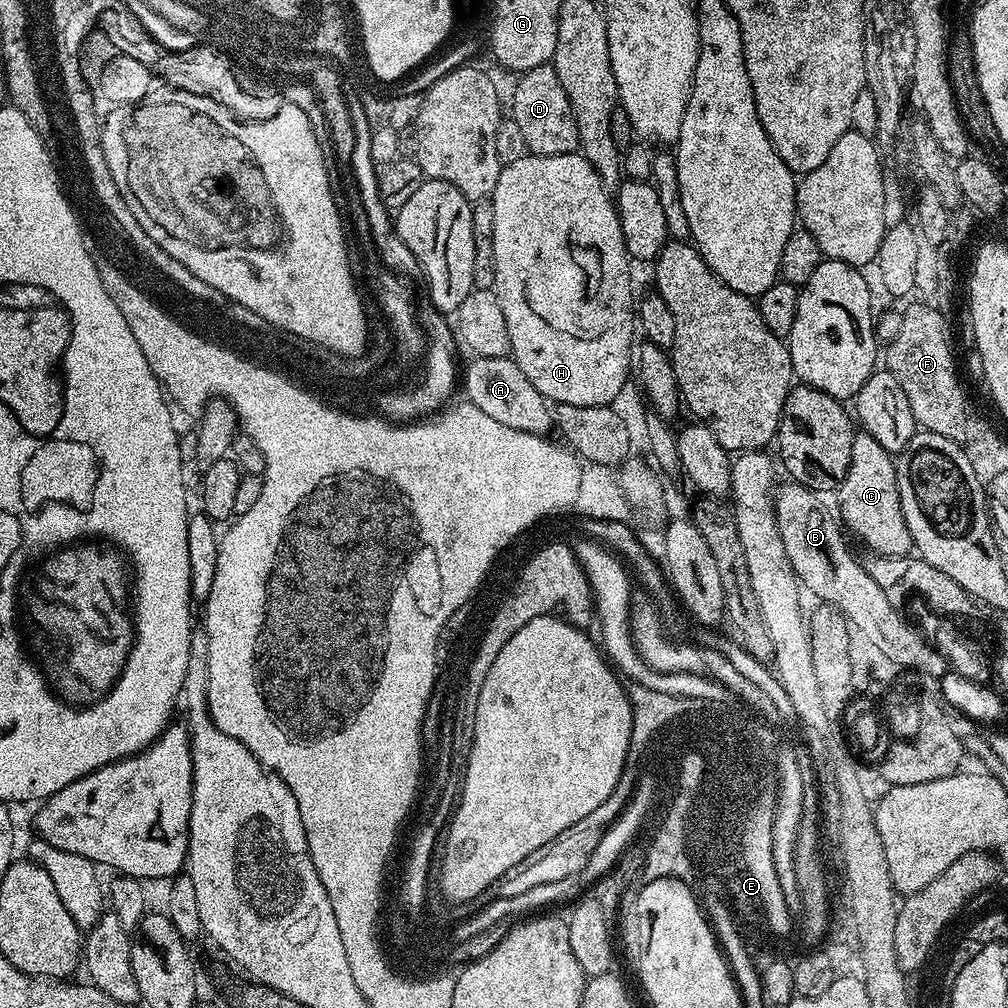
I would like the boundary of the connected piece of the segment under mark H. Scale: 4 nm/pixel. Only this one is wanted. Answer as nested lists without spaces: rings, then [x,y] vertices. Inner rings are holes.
[[[527,154],[516,162],[503,165],[498,174],[498,182],[491,194],[494,208],[493,226],[493,268],[496,271],[494,291],[506,317],[506,330],[510,330],[510,356],[516,365],[534,382],[538,390],[553,405],[605,406],[615,405],[620,391],[628,384],[628,371],[634,368],[634,344],[632,348],[632,326],[634,330],[634,298],[632,302],[632,272],[628,269],[630,257],[624,239],[622,226],[616,213],[613,197],[603,189],[602,182],[594,167],[581,154],[558,154],[557,156],[534,156]]]

